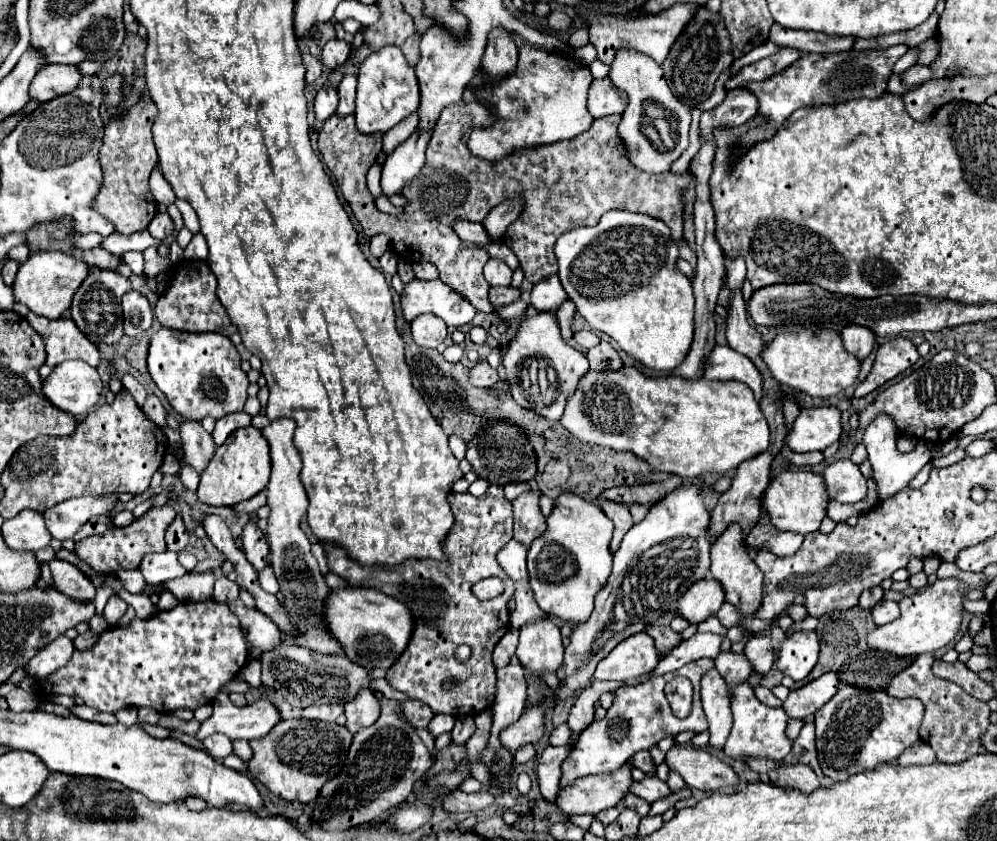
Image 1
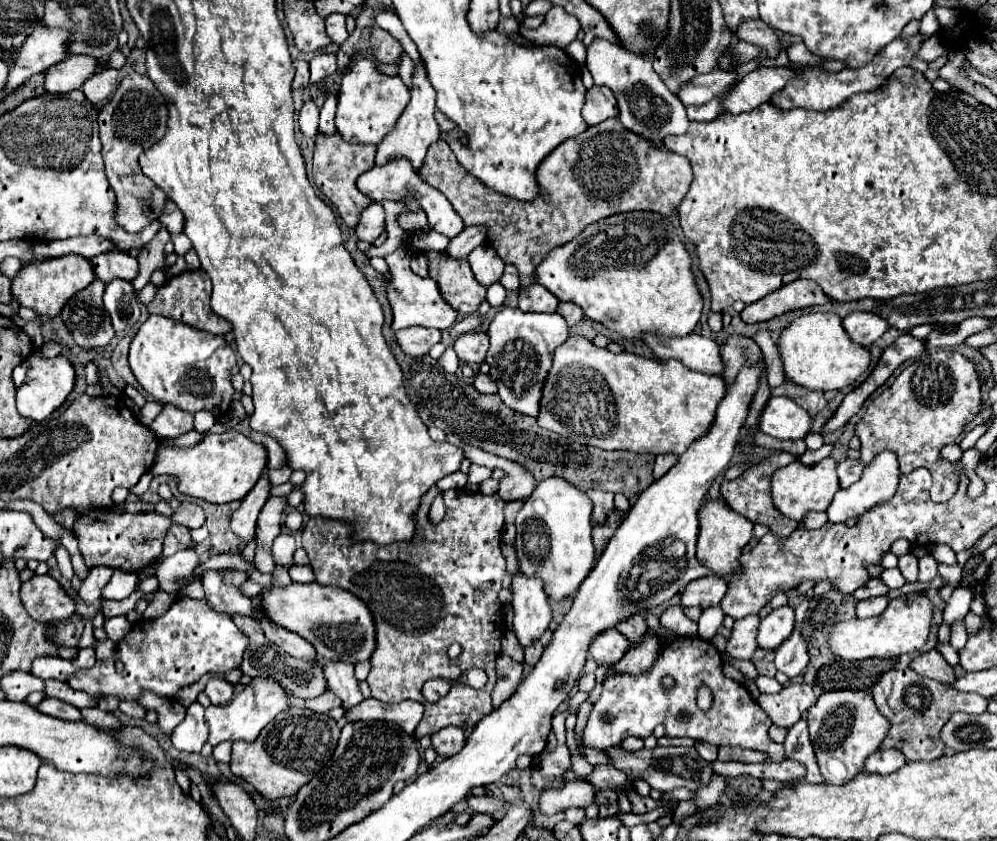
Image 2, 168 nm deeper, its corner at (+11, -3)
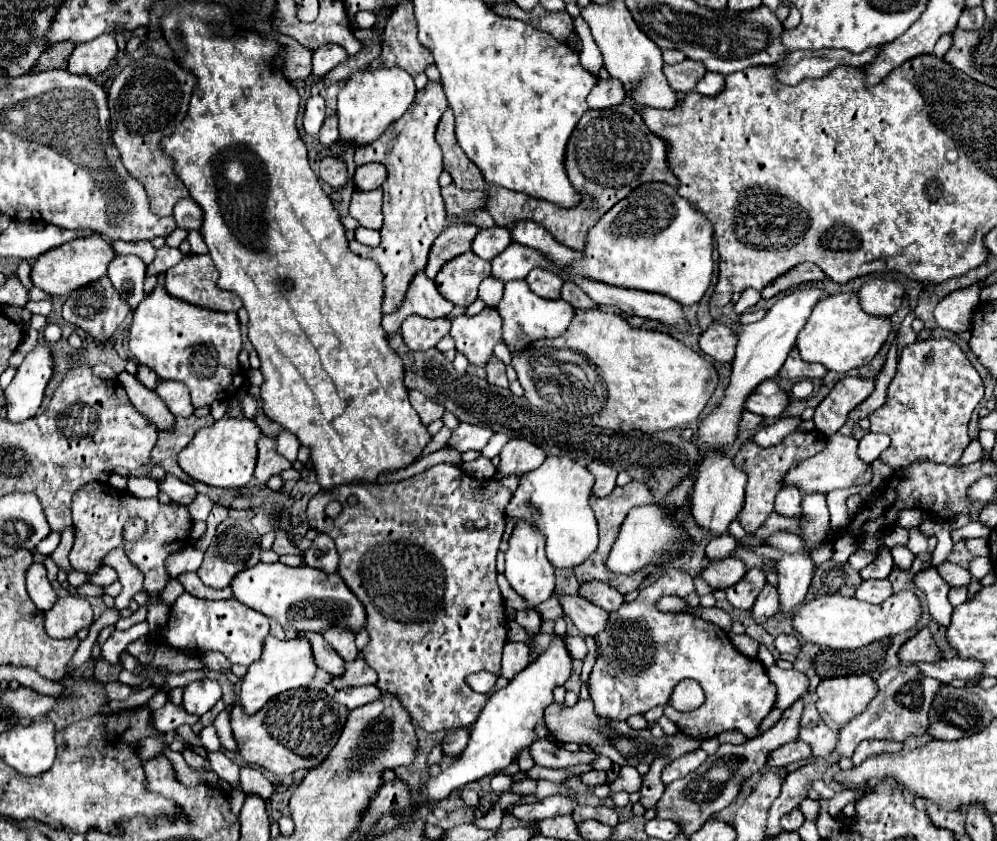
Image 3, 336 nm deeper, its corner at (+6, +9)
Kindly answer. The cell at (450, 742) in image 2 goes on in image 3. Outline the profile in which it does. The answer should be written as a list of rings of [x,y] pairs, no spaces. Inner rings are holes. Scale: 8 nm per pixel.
[[[452,730],[452,732],[448,732],[446,736],[444,736],[444,740],[440,742],[440,746],[442,746],[442,754],[444,756],[450,756],[450,758],[458,758],[462,752],[464,752],[464,748],[468,746],[468,740],[470,740],[470,734],[468,734],[468,730]]]

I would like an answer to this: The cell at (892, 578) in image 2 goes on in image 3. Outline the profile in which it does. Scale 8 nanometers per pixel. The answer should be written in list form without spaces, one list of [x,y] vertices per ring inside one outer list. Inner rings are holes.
[[[894,546],[892,556],[894,556],[894,564],[898,564],[900,568],[910,568],[914,562],[914,554],[906,546]]]

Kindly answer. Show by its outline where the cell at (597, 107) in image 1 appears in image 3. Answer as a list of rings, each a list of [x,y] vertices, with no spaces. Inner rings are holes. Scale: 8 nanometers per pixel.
[[[610,78],[610,80],[600,80],[594,90],[588,94],[588,106],[590,108],[612,108],[624,102],[624,86],[620,80]]]

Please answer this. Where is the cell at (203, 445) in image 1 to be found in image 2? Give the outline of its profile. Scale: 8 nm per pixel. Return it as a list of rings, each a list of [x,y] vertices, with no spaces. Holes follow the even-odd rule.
[[[167,404],[149,428],[157,434],[157,438],[181,436],[193,430],[193,414],[187,414],[179,408],[171,408],[171,404]]]

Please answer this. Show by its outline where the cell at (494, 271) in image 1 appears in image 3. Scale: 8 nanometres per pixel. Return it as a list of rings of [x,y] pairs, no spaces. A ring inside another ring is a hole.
[[[502,226],[480,228],[478,234],[476,234],[476,238],[474,238],[472,252],[476,256],[480,256],[482,260],[488,260],[490,262],[492,254],[500,254],[502,250],[508,248],[510,242],[512,242],[512,238],[510,238],[508,228],[502,228]]]

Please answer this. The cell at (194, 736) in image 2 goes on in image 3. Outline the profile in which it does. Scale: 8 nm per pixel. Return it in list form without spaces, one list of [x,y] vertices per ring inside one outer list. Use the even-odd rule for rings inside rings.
[[[204,678],[198,682],[190,682],[184,688],[184,702],[182,706],[190,712],[190,714],[198,714],[202,716],[204,712],[208,712],[222,696],[222,690],[218,686],[218,682]]]

